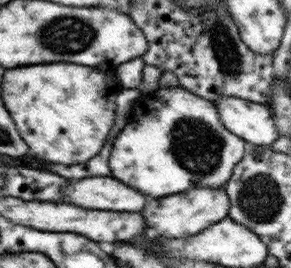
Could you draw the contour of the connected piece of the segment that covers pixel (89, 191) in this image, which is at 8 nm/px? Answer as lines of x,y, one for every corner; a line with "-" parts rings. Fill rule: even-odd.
90,177
70,183
64,191
66,201
84,209
140,211
146,197
110,177

